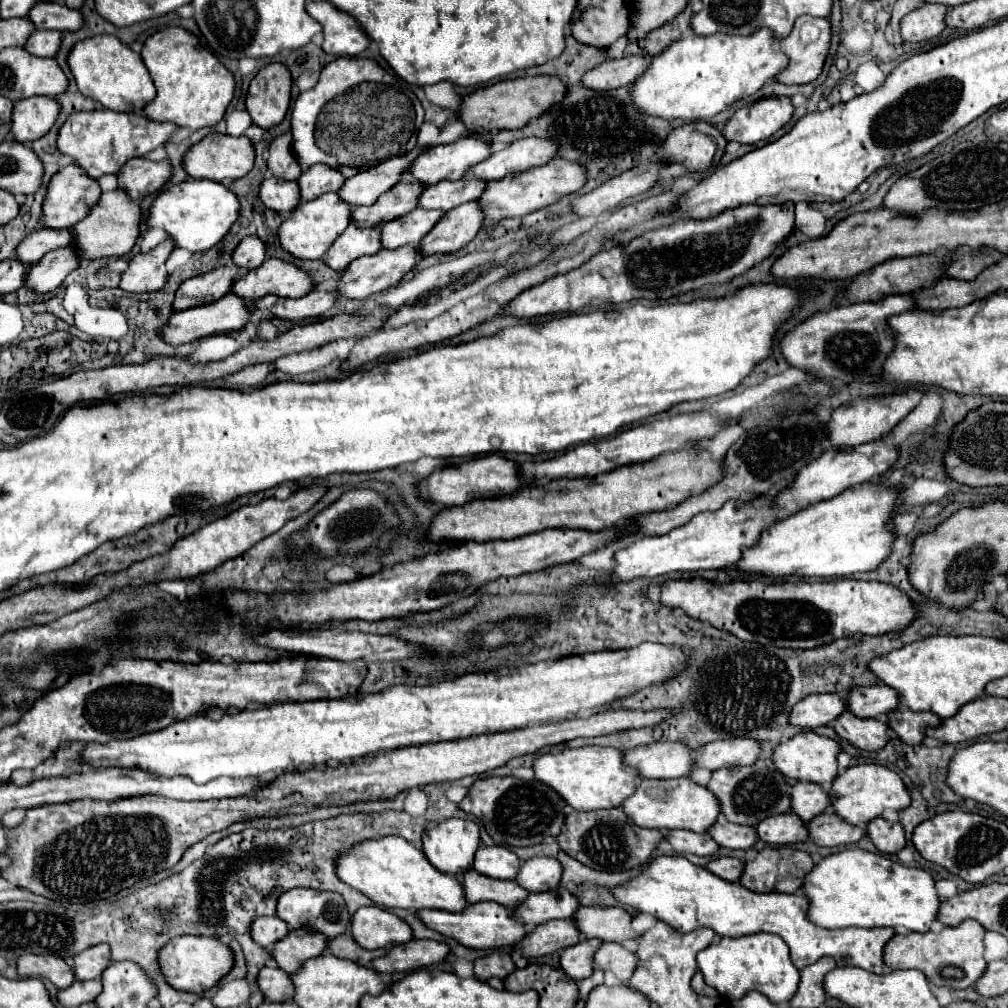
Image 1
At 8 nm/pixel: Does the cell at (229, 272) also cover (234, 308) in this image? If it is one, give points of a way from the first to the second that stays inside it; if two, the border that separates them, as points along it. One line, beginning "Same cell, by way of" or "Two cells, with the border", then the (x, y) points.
Two cells, with the border (173, 312), (185, 311), (192, 307), (199, 307), (200, 305), (219, 301), (231, 292)

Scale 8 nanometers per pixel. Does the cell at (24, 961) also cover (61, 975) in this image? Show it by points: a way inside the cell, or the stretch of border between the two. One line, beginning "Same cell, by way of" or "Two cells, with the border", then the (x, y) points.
Same cell, by way of (44, 967)

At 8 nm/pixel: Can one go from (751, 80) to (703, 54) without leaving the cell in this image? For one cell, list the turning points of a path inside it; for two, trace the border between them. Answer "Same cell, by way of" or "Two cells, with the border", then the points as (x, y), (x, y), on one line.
Same cell, by way of (729, 65)

